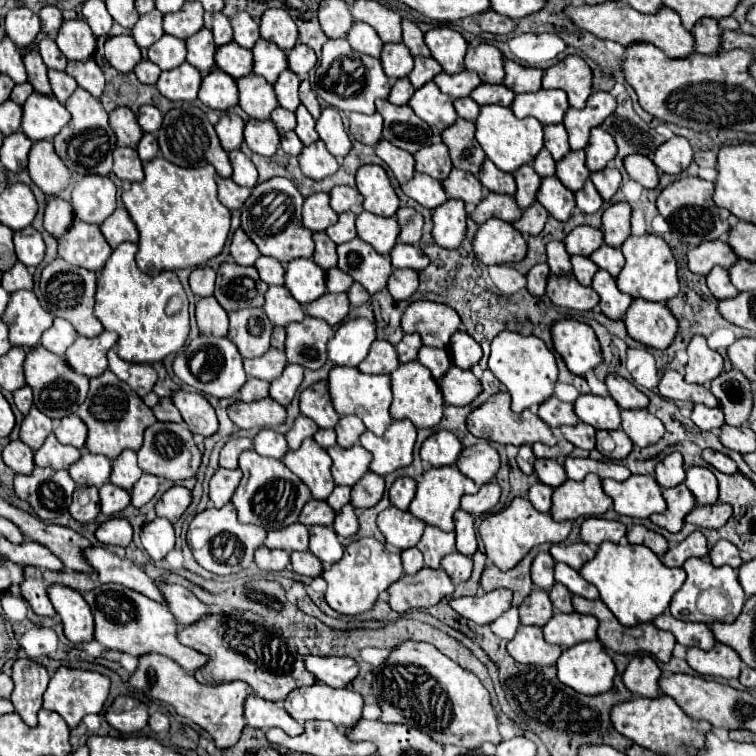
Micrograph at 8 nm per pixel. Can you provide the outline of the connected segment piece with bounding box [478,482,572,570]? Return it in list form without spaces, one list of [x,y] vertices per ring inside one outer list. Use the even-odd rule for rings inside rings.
[[[536,482],[530,492],[528,492],[528,500],[526,498],[514,498],[512,504],[502,510],[502,512],[496,512],[488,518],[482,520],[480,524],[480,536],[482,536],[482,542],[484,542],[484,548],[486,548],[486,556],[488,560],[492,560],[492,564],[496,564],[500,570],[510,570],[514,568],[530,548],[538,546],[538,544],[544,544],[544,542],[550,542],[550,544],[556,544],[556,542],[564,542],[572,530],[572,522],[570,520],[562,520],[562,522],[556,522],[548,512],[550,512],[550,506],[552,506],[552,488],[542,484],[542,482]]]

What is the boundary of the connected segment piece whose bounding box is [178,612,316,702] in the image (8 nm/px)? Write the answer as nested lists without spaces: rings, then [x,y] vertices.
[[[252,612],[244,614],[212,614],[204,618],[202,622],[196,622],[188,628],[182,628],[178,632],[178,638],[182,644],[206,654],[210,662],[200,668],[194,676],[202,684],[224,684],[242,680],[252,686],[254,694],[272,700],[282,702],[290,690],[312,686],[314,674],[308,674],[304,666],[304,656],[294,652],[296,644],[292,638],[286,638],[280,630],[270,628],[262,618],[254,616]]]

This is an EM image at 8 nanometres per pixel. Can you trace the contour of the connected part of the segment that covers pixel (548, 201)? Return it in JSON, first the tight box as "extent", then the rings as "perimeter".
{"extent":[536,176,576,220],"perimeter":[[[556,176],[542,178],[542,184],[538,188],[536,200],[548,210],[550,216],[558,220],[568,220],[572,214],[572,208],[576,206],[574,192],[568,190]]]}

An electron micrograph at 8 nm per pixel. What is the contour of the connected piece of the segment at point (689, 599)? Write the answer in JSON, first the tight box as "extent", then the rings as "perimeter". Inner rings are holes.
{"extent":[670,558,746,622],"perimeter":[[[690,558],[682,564],[682,570],[686,572],[686,582],[684,586],[674,594],[670,602],[670,614],[678,620],[688,620],[688,622],[733,622],[742,610],[742,604],[746,602],[746,594],[742,586],[738,584],[738,574],[730,566],[714,568],[706,558]]]}

